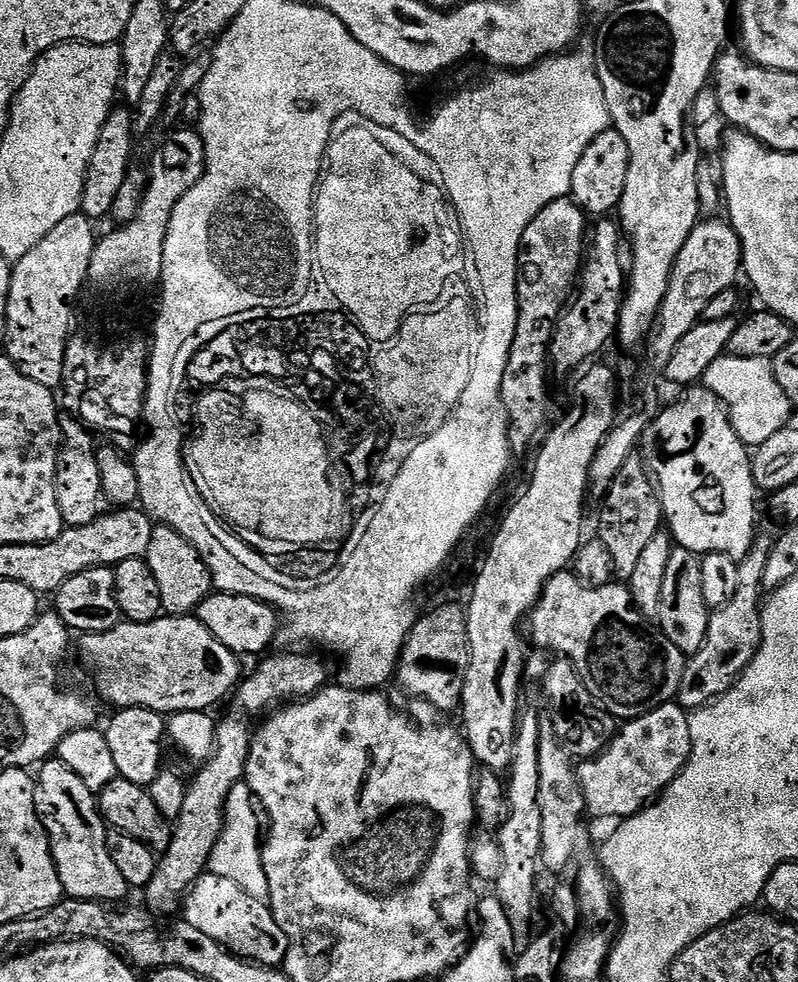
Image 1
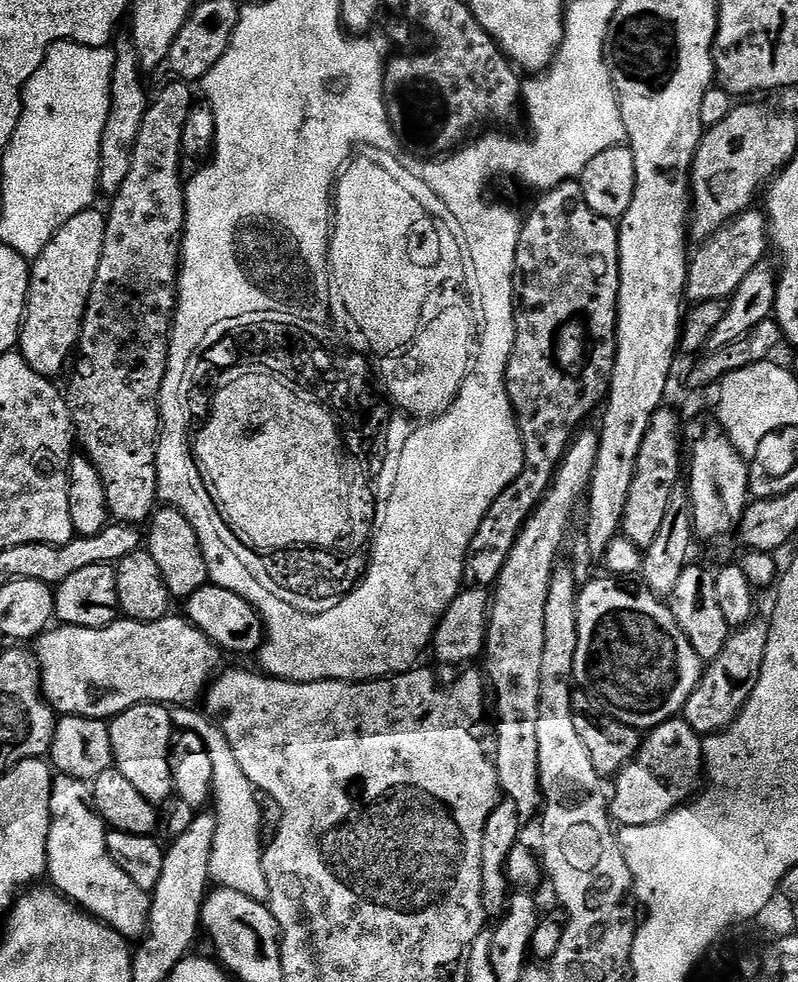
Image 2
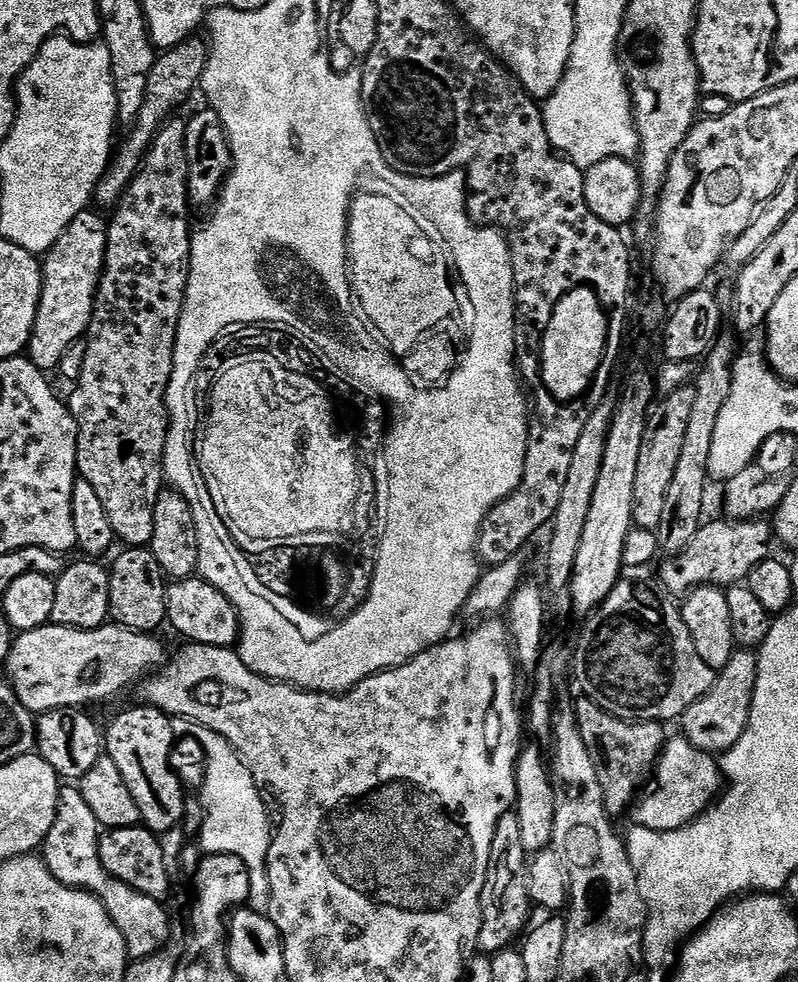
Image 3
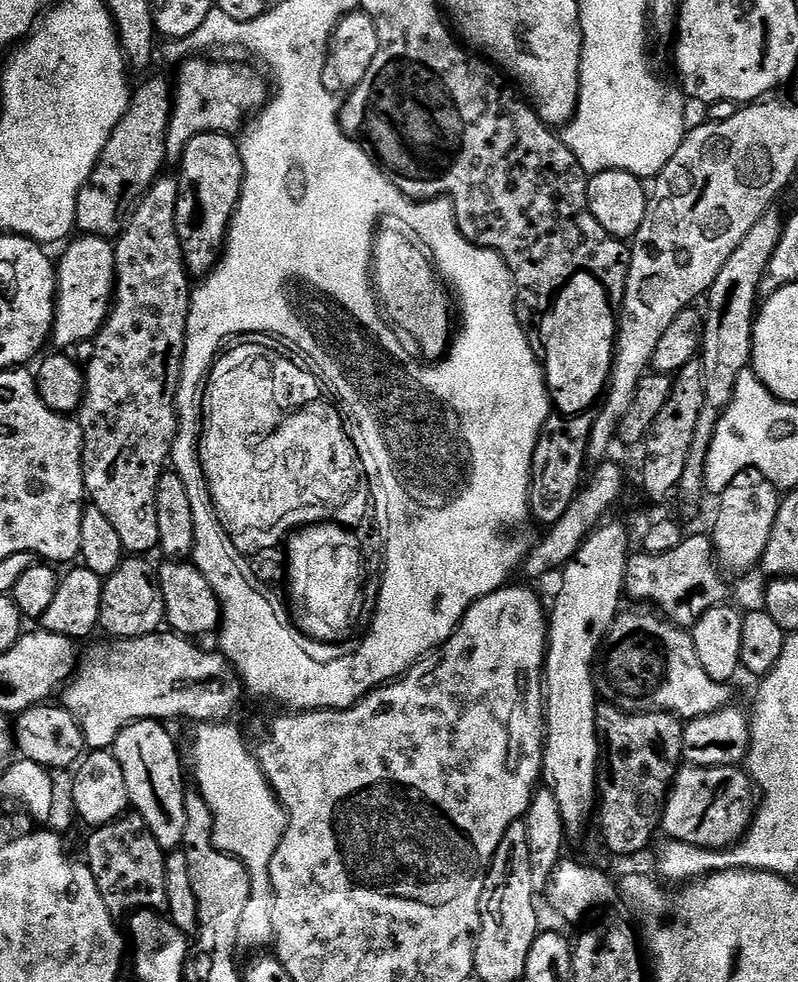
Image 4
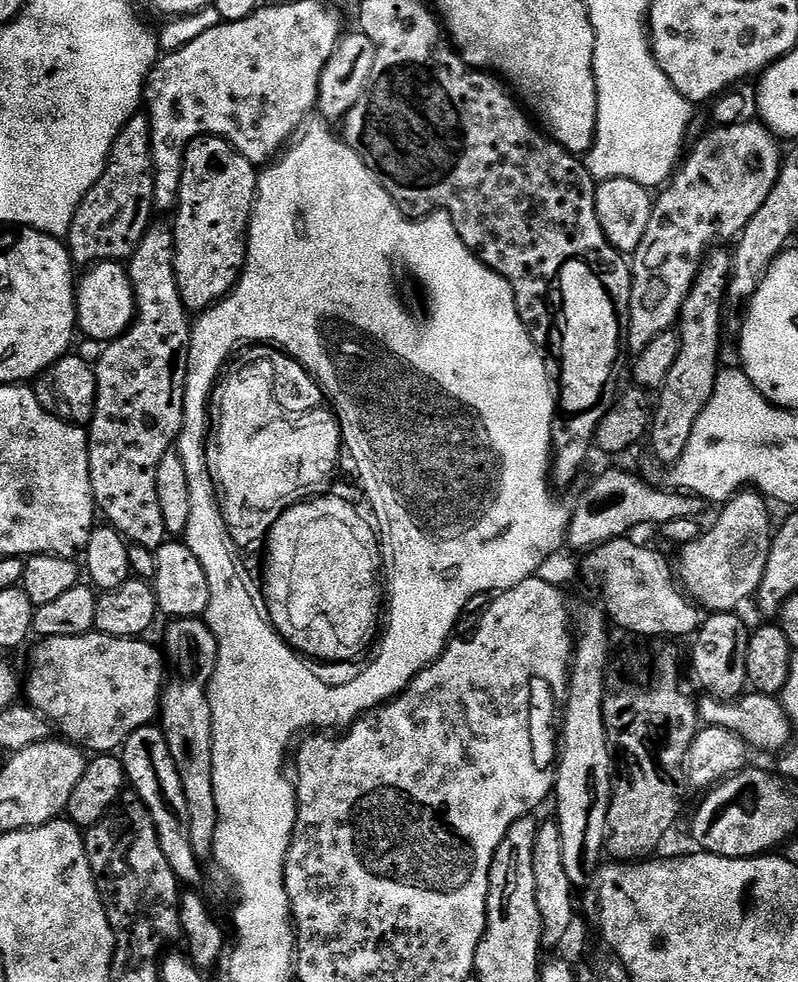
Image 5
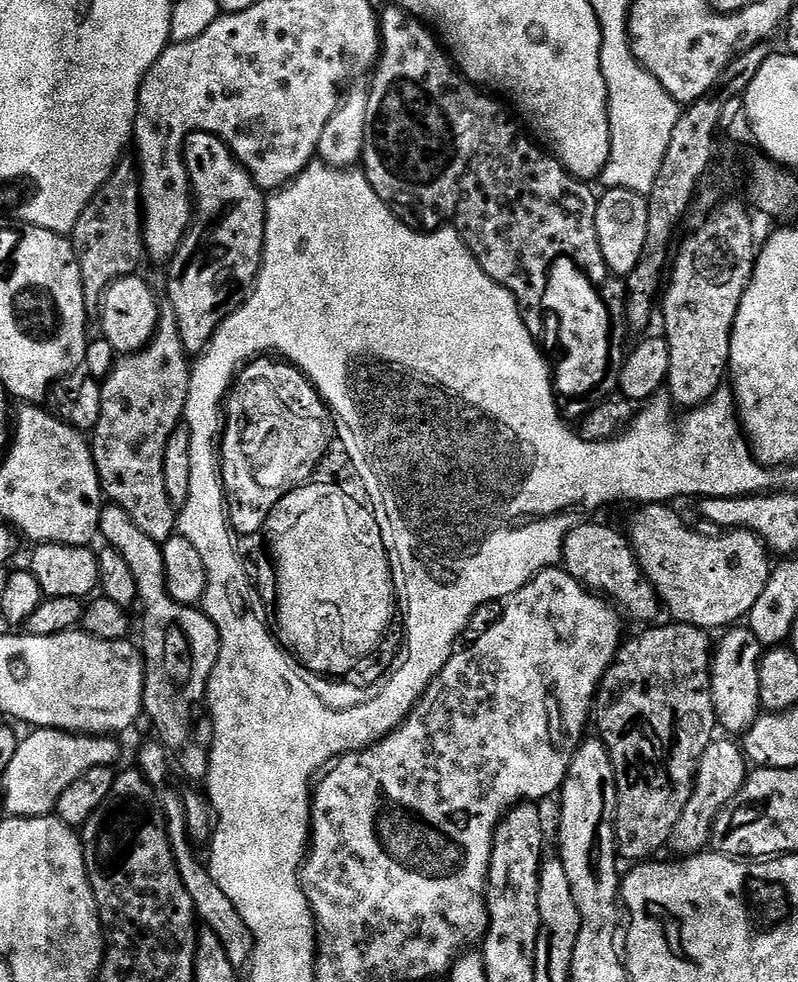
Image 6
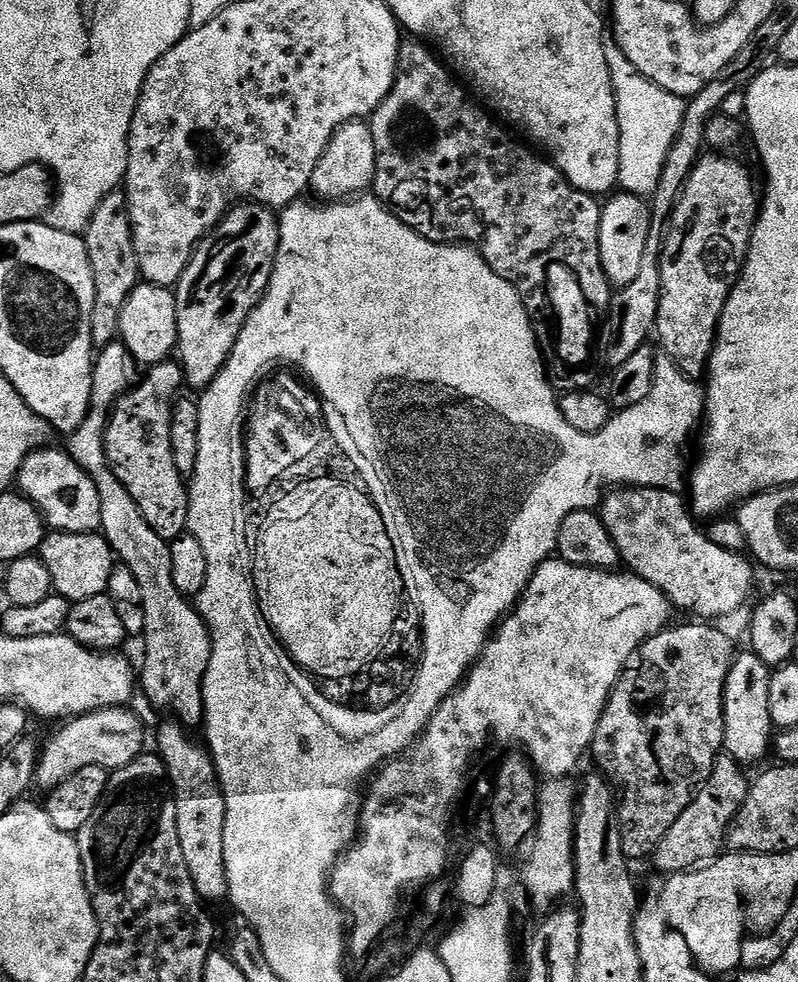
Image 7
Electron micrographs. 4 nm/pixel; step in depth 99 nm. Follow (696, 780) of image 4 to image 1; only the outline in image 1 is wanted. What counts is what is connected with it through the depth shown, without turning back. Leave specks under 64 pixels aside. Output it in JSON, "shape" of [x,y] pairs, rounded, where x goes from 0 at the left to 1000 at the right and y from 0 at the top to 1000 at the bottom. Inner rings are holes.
{"shape":[[[851,716],[831,717],[825,723],[815,723],[815,727],[805,727],[798,733],[788,733],[773,744],[767,757],[751,770],[733,774],[726,779],[727,804],[732,809],[732,822],[736,830],[772,831],[786,833],[797,827],[805,827],[823,811],[838,802],[852,786],[862,778],[867,767],[865,756],[863,726]]]}

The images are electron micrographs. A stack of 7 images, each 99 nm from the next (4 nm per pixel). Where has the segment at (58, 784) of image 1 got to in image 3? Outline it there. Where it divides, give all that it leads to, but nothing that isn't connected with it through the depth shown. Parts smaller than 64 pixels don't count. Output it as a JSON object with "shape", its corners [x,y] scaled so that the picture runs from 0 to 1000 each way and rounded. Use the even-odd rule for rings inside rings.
{"shape":[[[76,801],[68,841],[63,841],[63,849],[53,860],[58,882],[73,898],[89,904],[104,904],[107,908],[122,912],[128,923],[133,923],[143,943],[153,947],[162,975],[167,979],[180,978],[202,968],[209,962],[206,960],[214,955],[216,941],[211,938],[211,929],[202,918],[158,902],[155,898],[148,898],[130,885],[125,877],[127,850],[123,833],[118,833],[118,825],[108,821],[108,813],[103,813],[99,801]]]}

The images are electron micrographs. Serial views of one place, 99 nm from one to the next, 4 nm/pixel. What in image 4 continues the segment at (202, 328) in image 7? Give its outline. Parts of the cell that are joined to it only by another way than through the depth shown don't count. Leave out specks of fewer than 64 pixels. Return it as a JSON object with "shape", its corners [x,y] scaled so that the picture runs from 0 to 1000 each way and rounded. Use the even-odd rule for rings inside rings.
{"shape":[[[254,134],[238,141],[223,164],[223,171],[226,188],[221,229],[231,270],[242,282],[254,283],[276,268],[291,219],[303,198],[306,166],[301,160],[301,148],[284,134]]]}

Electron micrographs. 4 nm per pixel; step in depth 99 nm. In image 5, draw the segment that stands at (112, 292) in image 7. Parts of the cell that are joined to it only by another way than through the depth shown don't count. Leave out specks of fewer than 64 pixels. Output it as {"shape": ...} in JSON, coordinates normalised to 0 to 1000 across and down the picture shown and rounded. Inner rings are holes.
{"shape":[[[172,116],[153,128],[148,141],[143,141],[143,149],[135,158],[133,173],[118,189],[103,202],[98,214],[93,218],[93,226],[88,226],[88,234],[83,241],[85,260],[90,262],[91,270],[114,271],[122,267],[143,265],[159,267],[164,265],[173,246],[185,237],[193,221],[193,169],[190,168],[190,146],[188,145],[188,124],[184,117]]]}

